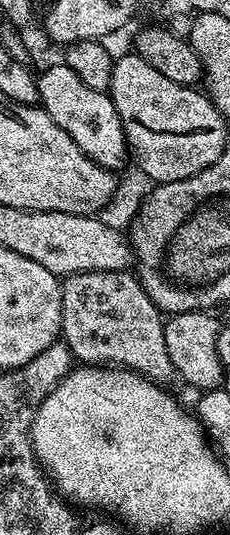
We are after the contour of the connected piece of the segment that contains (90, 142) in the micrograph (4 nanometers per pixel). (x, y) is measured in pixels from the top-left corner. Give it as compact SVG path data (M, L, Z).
M60 61L53 67L48 67L44 72L39 72L36 80L38 93L40 94L39 106L44 112L98 165L109 169L117 169L124 163L124 158L129 158L130 148L124 136L124 126L118 117L118 109L112 104L112 96L108 91L90 89L74 73L74 69L68 67L67 62Z

